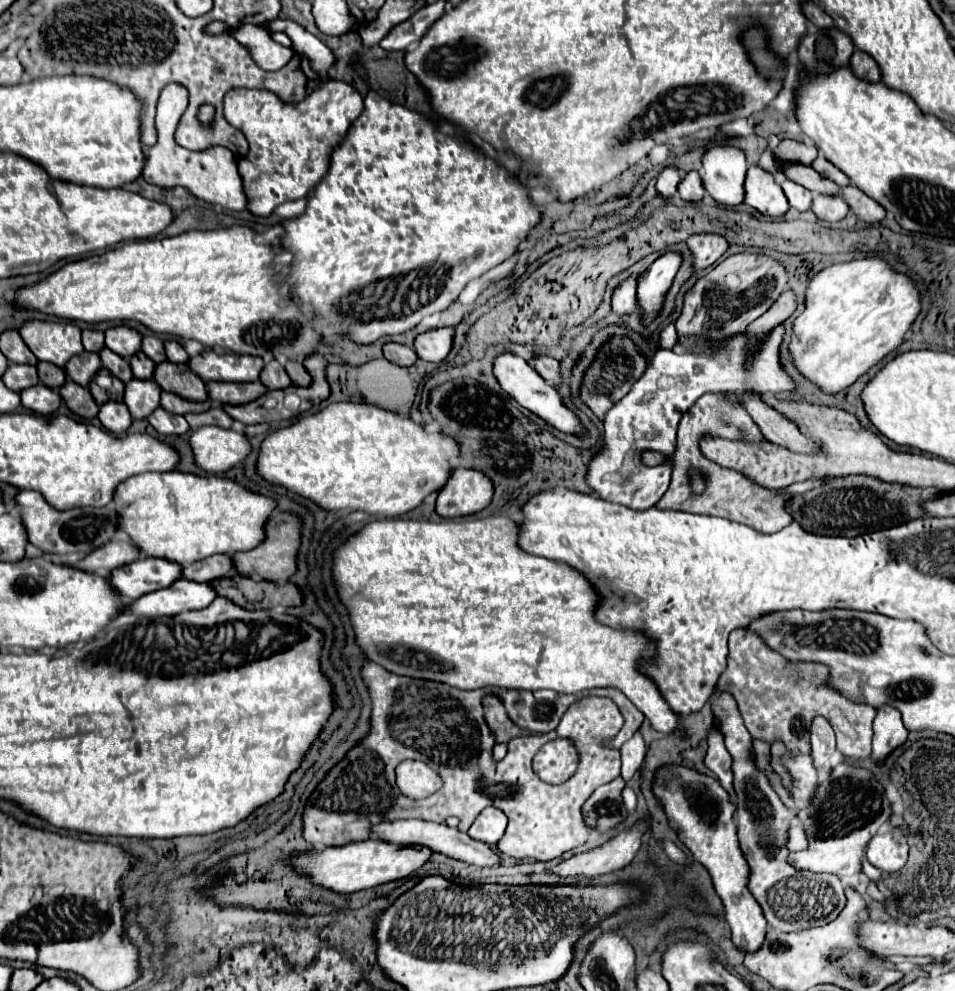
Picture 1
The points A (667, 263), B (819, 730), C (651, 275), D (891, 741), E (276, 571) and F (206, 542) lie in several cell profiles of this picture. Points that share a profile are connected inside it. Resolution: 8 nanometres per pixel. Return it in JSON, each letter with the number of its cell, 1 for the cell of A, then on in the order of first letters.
{"A":1,"B":2,"C":1,"D":3,"E":4,"F":5}

